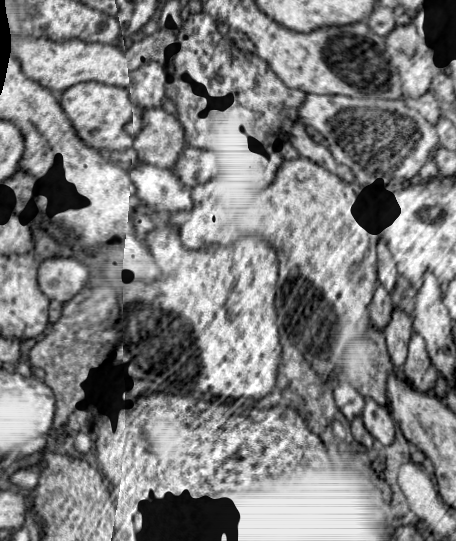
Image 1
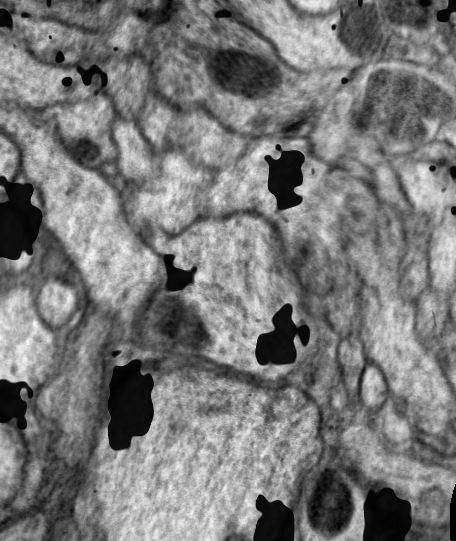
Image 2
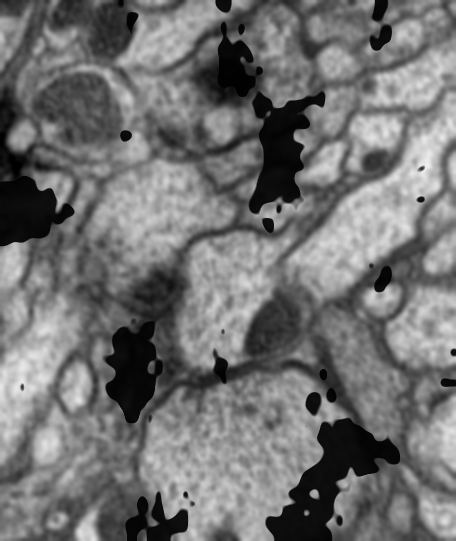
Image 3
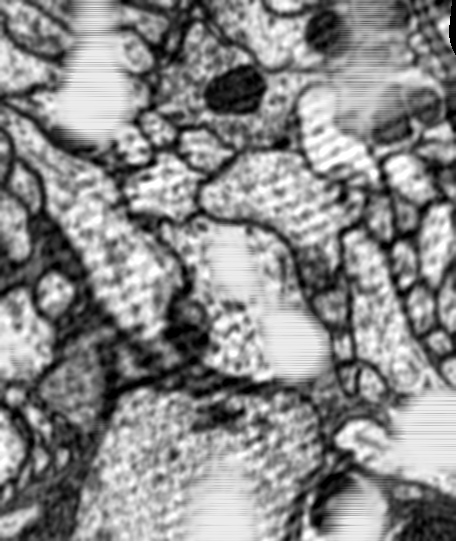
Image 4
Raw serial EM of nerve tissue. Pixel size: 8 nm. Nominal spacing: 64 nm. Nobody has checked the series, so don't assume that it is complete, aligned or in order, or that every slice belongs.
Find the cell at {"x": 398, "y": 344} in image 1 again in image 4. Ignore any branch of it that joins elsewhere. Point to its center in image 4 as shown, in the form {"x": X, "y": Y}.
{"x": 403, "y": 264}

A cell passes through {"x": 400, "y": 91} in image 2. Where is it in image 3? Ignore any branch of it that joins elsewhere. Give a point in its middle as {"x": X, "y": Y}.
{"x": 83, "y": 111}

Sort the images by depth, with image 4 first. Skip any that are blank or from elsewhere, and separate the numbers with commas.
4, 2, 3, 1

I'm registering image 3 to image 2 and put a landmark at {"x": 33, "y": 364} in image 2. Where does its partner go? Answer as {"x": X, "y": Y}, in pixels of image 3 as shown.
{"x": 406, "y": 348}

